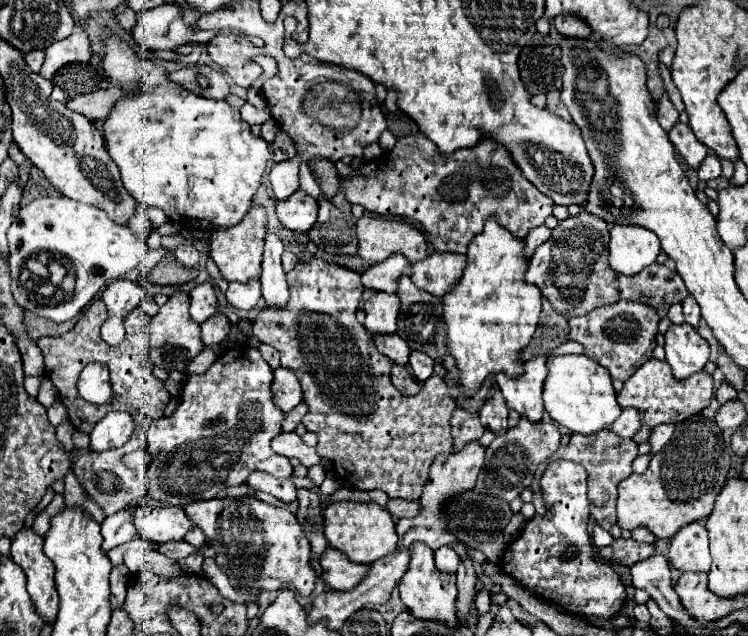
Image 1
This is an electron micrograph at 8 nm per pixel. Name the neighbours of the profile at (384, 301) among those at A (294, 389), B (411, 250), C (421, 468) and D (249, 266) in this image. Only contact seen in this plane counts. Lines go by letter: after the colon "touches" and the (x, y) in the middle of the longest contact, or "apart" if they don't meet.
A: apart
B: apart
C: touches (367, 329)
D: apart

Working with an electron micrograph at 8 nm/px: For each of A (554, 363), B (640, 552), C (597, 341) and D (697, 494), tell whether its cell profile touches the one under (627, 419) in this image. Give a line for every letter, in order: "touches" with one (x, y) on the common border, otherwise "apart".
A: touches (616, 419)
B: apart
C: apart
D: apart

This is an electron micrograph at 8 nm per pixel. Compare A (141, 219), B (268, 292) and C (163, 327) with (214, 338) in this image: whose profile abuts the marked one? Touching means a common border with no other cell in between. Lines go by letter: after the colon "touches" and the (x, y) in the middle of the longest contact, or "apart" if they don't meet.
A: apart
B: apart
C: touches (201, 336)

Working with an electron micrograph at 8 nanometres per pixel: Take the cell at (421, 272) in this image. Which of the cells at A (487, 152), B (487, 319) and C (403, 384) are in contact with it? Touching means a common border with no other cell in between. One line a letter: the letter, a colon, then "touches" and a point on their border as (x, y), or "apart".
A: touches (448, 251)
B: touches (457, 278)
C: apart

